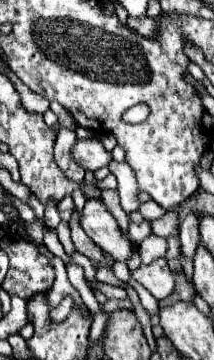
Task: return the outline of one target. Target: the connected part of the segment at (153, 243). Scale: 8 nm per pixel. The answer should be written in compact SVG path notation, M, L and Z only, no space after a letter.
M157 234L149 236L147 240L143 240L139 244L139 252L141 252L141 260L143 262L153 262L155 258L161 258L167 250L167 242L165 238L159 238Z

